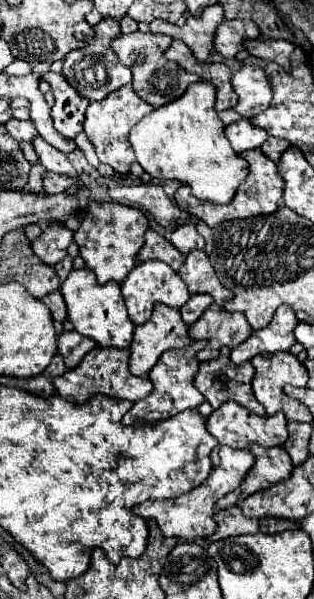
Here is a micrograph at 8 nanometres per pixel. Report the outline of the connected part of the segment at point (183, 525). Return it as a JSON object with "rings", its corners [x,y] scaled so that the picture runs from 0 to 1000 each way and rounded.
{"rings":[[[707,745],[701,748],[701,778],[675,781],[675,788],[669,788],[662,801],[650,801],[650,808],[637,808],[631,815],[618,815],[567,831],[478,835],[478,838],[439,845],[439,858],[452,865],[490,865],[522,895],[561,895],[561,898],[586,898],[605,905],[650,898],[688,885],[688,875],[675,868],[688,835],[732,825],[745,815],[758,815],[758,808],[771,805],[783,788],[803,781],[803,775],[809,775],[809,761],[790,751],[745,751],[745,748]]]}

